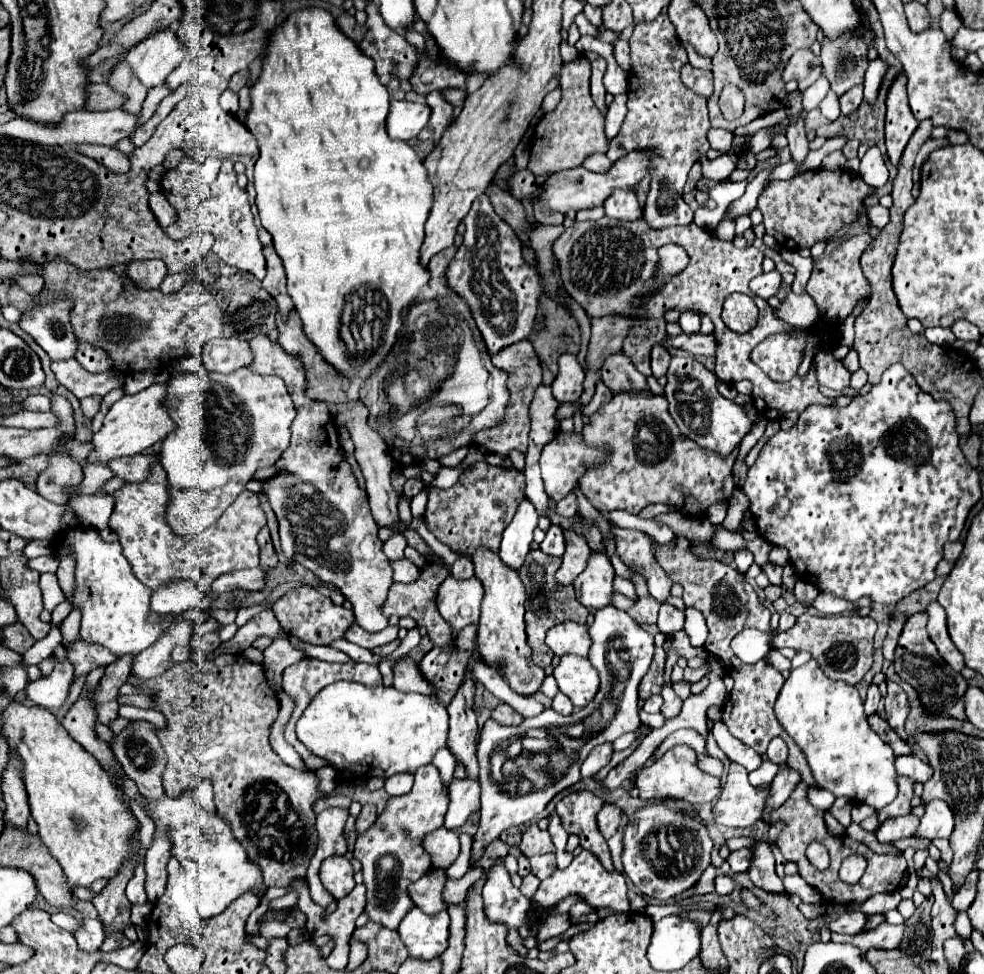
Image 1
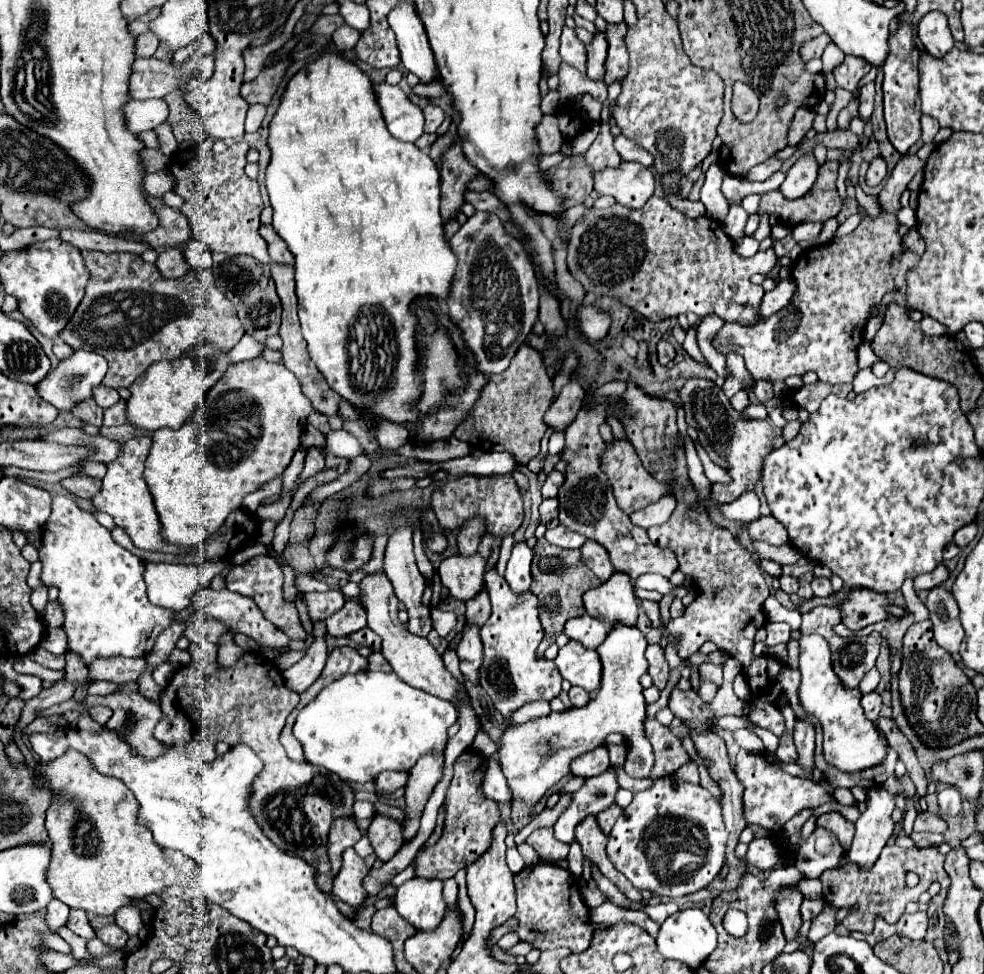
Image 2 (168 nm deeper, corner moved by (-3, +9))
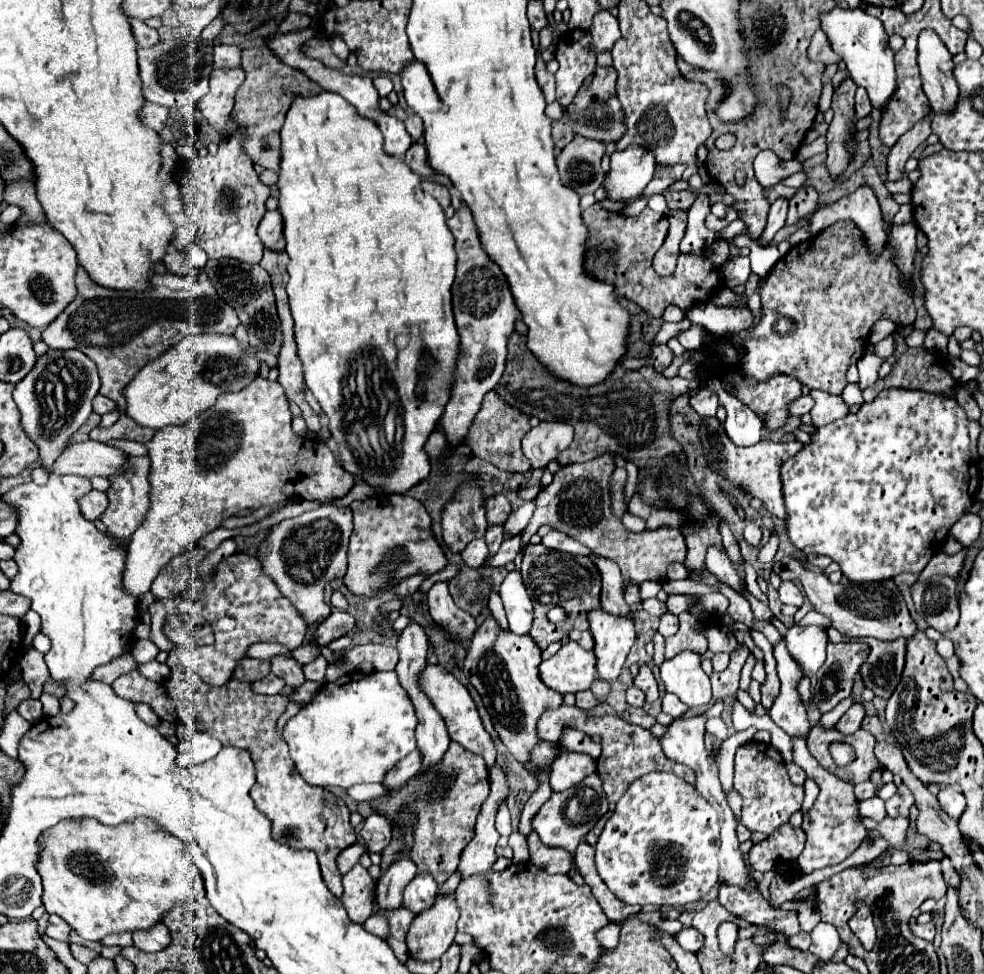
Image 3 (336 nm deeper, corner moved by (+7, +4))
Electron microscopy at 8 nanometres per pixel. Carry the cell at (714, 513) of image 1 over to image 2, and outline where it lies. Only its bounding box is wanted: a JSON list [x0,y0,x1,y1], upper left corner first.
[681,380,785,504]

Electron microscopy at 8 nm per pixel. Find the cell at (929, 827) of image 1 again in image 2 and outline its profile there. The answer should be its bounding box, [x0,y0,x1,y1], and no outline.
[939,786,961,816]

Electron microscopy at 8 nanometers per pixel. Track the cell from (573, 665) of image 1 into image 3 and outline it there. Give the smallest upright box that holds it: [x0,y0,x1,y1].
[539,641,597,693]

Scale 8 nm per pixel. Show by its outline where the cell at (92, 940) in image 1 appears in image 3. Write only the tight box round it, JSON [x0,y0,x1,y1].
[47,915,71,943]

